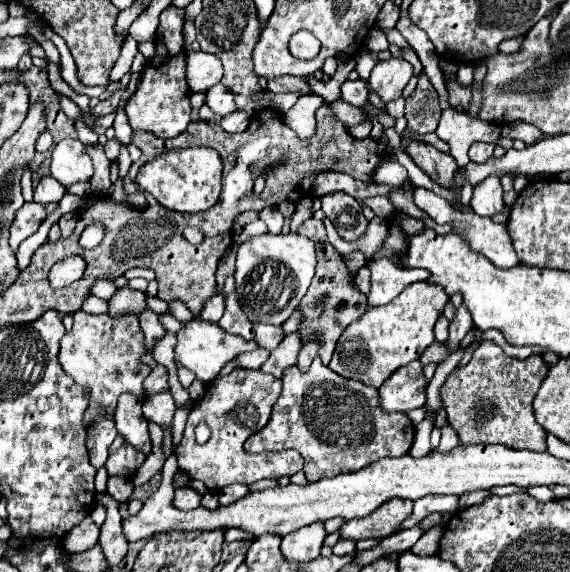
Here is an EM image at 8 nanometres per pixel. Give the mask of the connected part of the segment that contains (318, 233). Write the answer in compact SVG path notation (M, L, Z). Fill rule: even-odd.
M309 218L299 226L297 232L305 234L307 238L311 238L317 244L317 258L319 258L315 278L313 278L313 282L309 286L309 292L305 294L305 300L301 300L301 308L299 308L305 314L305 320L303 320L299 330L309 332L309 328L313 328L313 332L309 332L309 336L305 336L305 348L301 348L299 360L297 360L297 368L301 368L301 372L307 372L313 358L317 358L317 356L321 358L321 362L325 366L329 364L329 360L333 356L333 350L337 346L337 340L343 334L343 330L353 320L363 316L363 312L367 310L367 298L353 288L353 278L347 272L343 256L329 244L323 222L319 222L315 218ZM323 294L329 294L329 298L323 304L315 304Z

